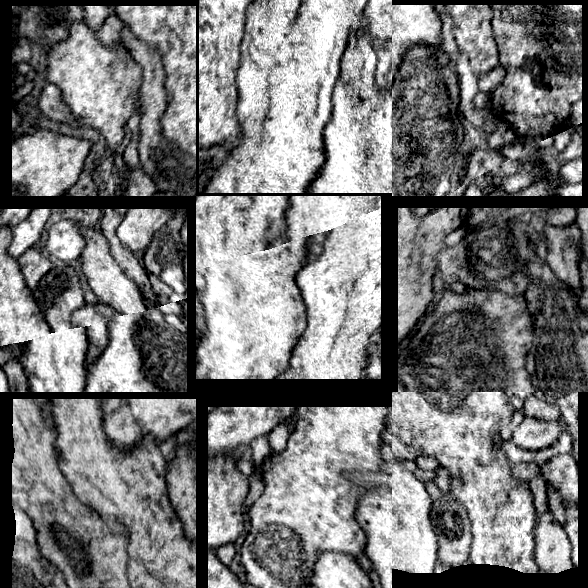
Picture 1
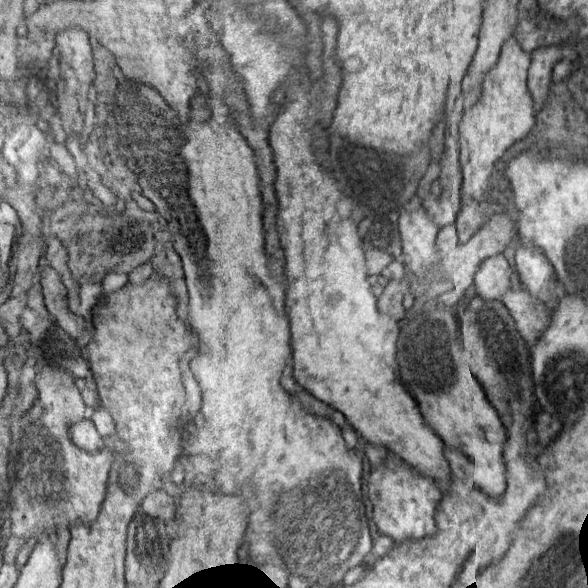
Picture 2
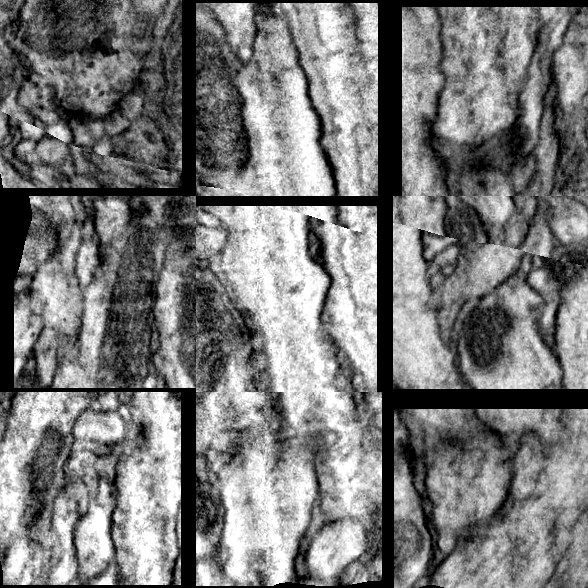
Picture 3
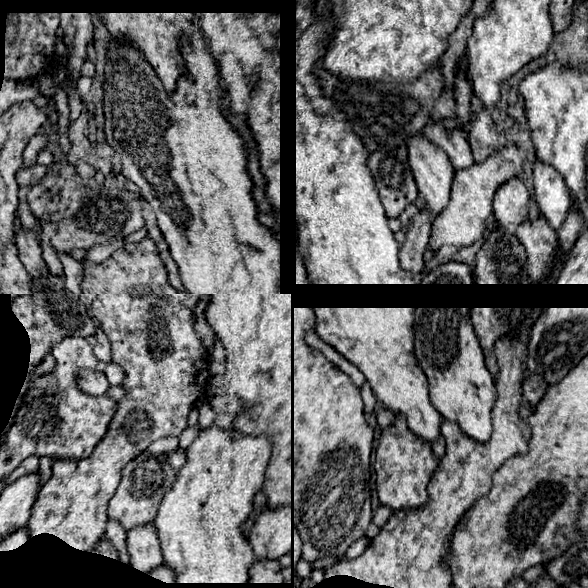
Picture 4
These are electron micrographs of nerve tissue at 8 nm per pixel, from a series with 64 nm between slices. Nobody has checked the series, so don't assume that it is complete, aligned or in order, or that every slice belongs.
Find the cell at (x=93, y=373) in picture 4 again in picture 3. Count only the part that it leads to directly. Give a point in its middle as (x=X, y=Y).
(x=104, y=429)

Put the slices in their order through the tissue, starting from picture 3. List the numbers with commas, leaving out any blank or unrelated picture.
3, 1, 4, 2

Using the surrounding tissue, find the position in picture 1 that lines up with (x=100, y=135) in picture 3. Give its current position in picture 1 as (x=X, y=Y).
(x=555, y=145)

